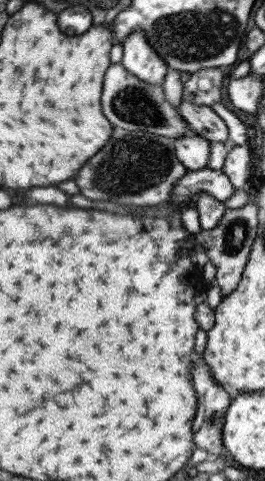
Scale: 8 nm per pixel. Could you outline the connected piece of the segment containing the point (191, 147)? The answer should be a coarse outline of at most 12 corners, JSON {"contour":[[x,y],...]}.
{"contour":[[186,134],[174,141],[178,160],[190,171],[210,160],[210,141]]}

